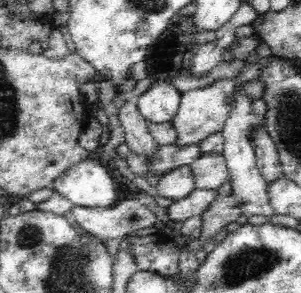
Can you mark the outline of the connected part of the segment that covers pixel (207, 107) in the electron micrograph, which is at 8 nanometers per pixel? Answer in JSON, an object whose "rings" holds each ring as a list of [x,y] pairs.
{"rings":[[[263,58],[258,59],[256,62],[247,63],[236,77],[221,78],[211,83],[211,85],[184,92],[181,97],[179,111],[177,111],[177,115],[170,121],[172,128],[176,132],[175,141],[170,145],[173,148],[179,149],[198,145],[206,137],[209,137],[209,135],[221,132],[227,119],[229,119],[229,109],[226,106],[227,95],[235,91],[237,85],[241,85],[241,83],[246,83],[254,79],[254,77],[257,77],[263,65],[265,65]]]}

